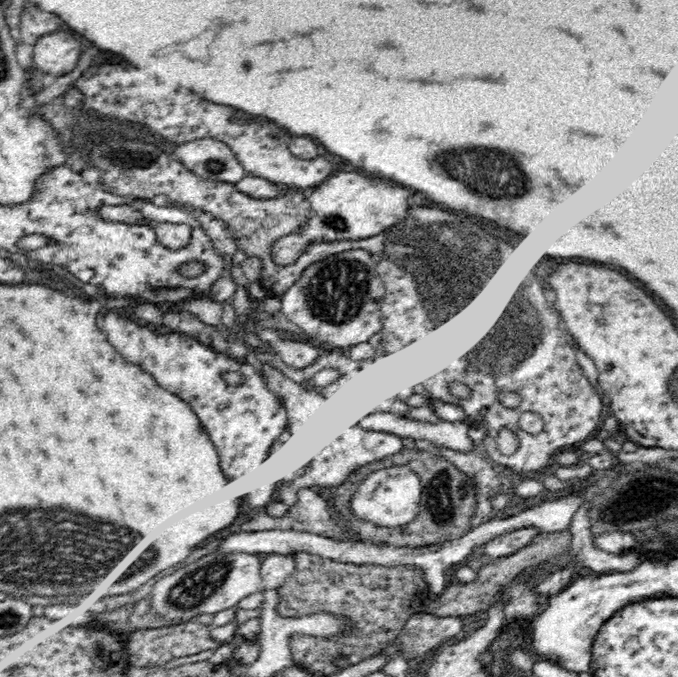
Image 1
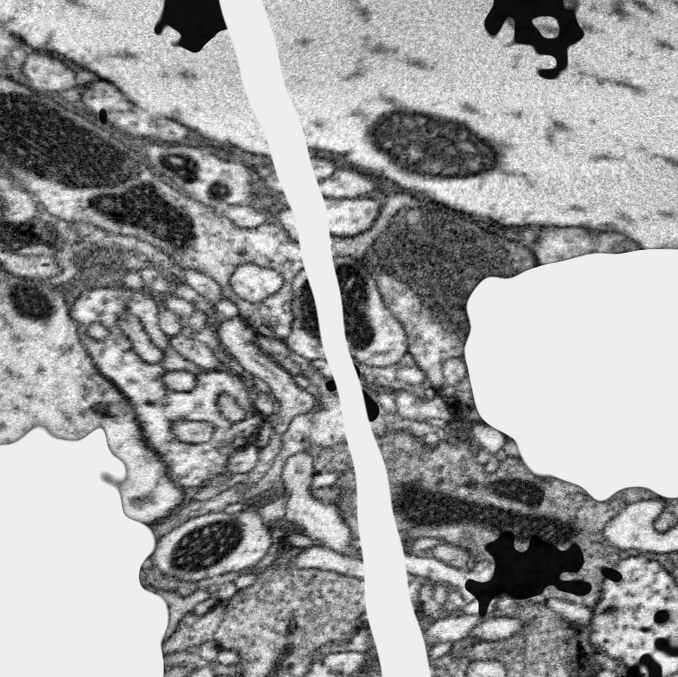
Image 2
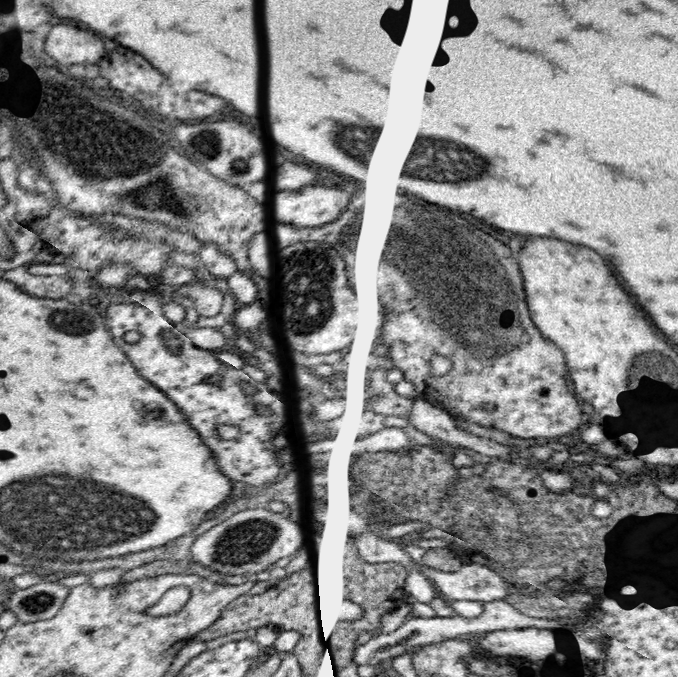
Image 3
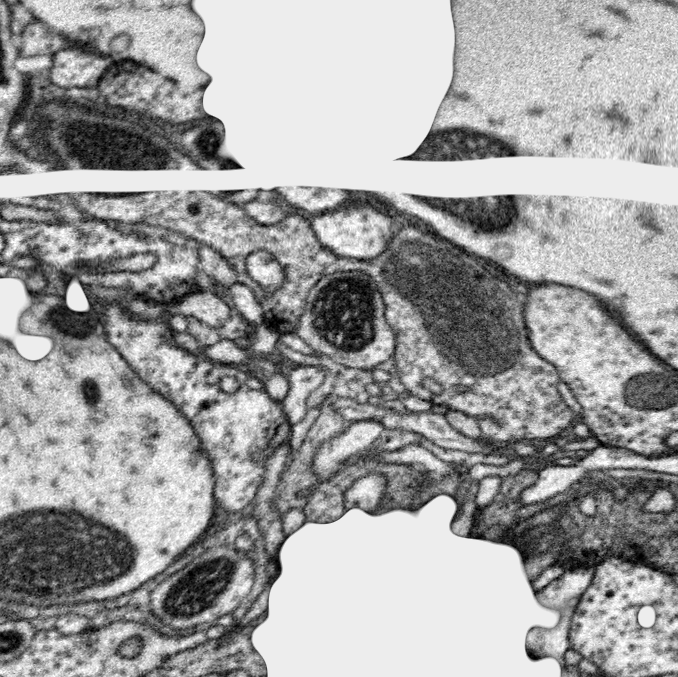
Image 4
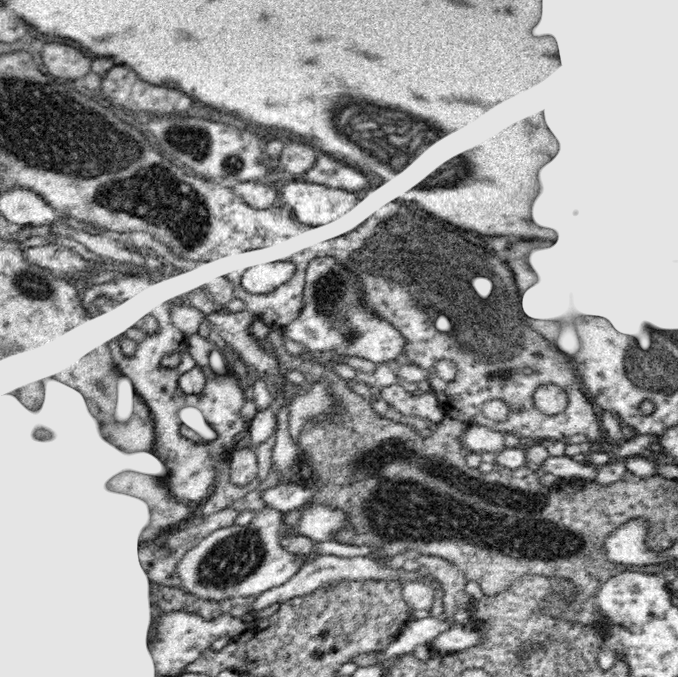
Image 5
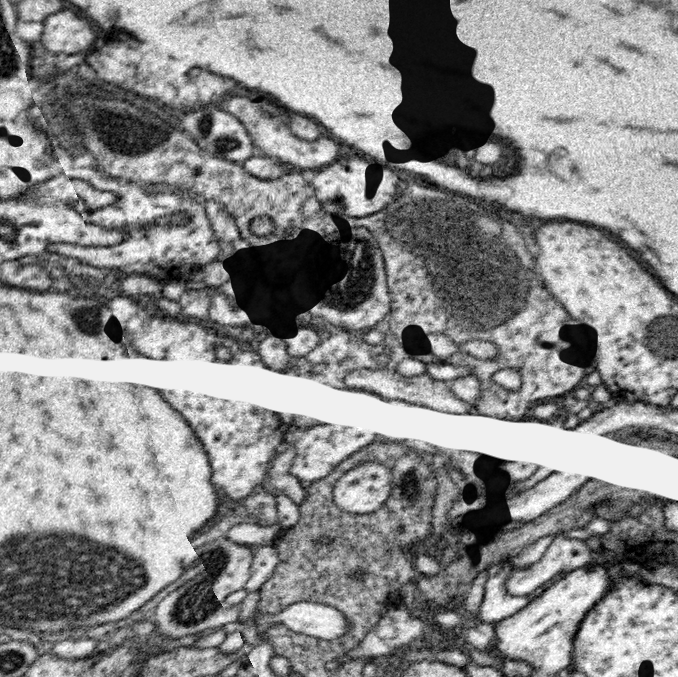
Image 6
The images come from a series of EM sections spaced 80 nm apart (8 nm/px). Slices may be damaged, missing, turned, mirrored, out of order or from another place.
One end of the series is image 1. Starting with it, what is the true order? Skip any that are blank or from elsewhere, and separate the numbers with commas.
1, 6, 4, 3, 2, 5

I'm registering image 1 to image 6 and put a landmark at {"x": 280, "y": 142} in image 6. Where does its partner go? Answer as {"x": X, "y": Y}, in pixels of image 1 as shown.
{"x": 275, "y": 164}

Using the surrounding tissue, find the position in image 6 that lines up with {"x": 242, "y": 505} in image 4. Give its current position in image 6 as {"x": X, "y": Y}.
{"x": 233, "y": 493}

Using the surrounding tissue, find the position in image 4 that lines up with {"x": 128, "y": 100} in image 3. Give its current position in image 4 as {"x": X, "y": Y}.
{"x": 130, "y": 110}

